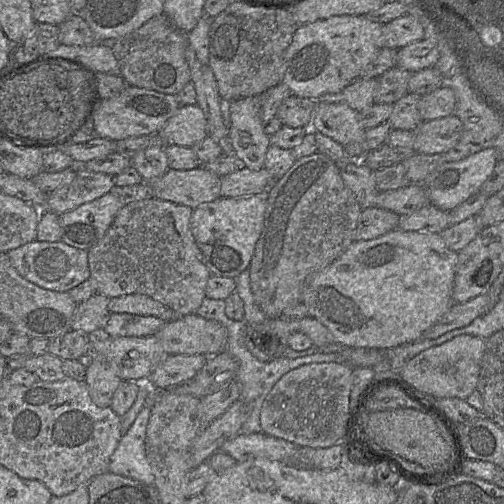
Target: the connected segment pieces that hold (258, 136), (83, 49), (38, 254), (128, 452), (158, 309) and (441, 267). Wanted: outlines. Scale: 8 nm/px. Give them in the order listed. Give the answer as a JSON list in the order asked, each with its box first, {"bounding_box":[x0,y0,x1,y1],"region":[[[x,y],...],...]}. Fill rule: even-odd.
[{"bounding_box":[229,95,271,171],"region":[[[260,95],[232,100],[229,105],[229,112],[229,138],[234,154],[250,170],[257,171],[264,168],[265,156],[271,143],[270,136],[263,130],[263,121],[260,118]]]},{"bounding_box":[32,43,120,75],"region":[[[98,43],[89,46],[59,44],[48,54],[39,54],[32,56],[32,58],[40,55],[69,57],[86,64],[97,73],[120,75],[119,62],[109,44]]]},{"bounding_box":[6,239,90,292],"region":[[[35,239],[6,254],[12,266],[24,279],[51,291],[68,292],[90,277],[88,252],[69,246],[61,240],[46,242]]]},{"bounding_box":[108,404,154,485],"region":[[[144,404],[131,427],[122,434],[108,471],[154,485],[154,475],[145,453],[149,417],[150,408]]]},{"bounding_box":[110,294,177,322],"region":[[[130,294],[111,298],[110,313],[127,313],[140,316],[154,316],[164,322],[174,320],[177,315],[172,309],[143,294]]]},{"bounding_box":[301,228,458,350],"region":[[[399,228],[371,240],[354,241],[334,262],[325,269],[312,274],[306,281],[302,291],[301,301],[307,305],[309,316],[325,325],[334,341],[349,347],[377,348],[379,350],[393,349],[403,344],[413,343],[423,336],[454,304],[452,292],[458,254],[450,250],[438,233],[404,231]]]}]

